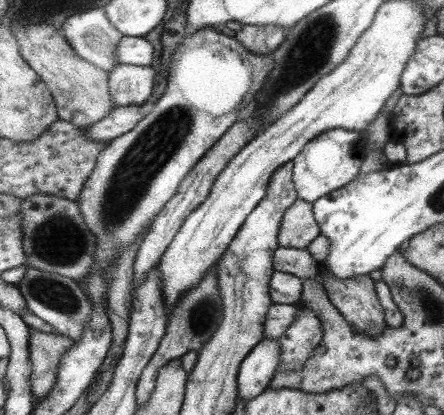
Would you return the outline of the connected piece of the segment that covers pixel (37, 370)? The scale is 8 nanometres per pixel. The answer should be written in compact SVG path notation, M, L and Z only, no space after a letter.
M29 329L29 360L32 364L30 389L33 396L45 398L56 381L61 355L74 340L58 333L41 332Z

